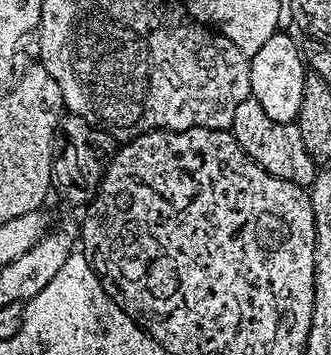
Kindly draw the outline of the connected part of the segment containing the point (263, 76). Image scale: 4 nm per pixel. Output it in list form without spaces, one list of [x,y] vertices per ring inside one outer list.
[[[285,30],[276,31],[272,38],[268,38],[268,42],[264,42],[264,46],[260,46],[260,50],[256,50],[256,54],[250,57],[250,95],[256,102],[260,102],[268,118],[285,124],[295,123],[300,114],[300,102],[304,99],[307,75],[308,69],[306,61],[302,59],[299,41],[297,39],[294,41]]]

